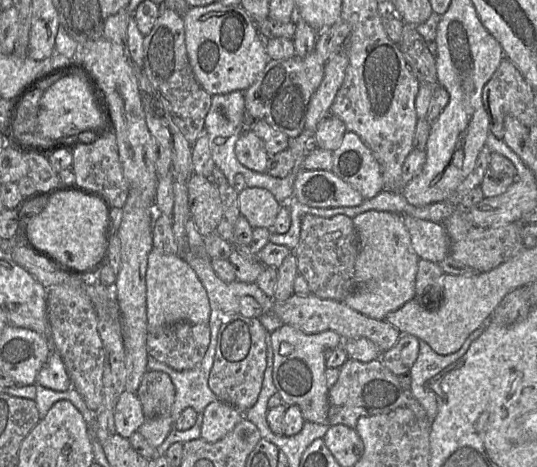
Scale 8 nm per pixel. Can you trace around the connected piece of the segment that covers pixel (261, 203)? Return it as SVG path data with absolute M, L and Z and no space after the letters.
M245 188L238 193L241 216L246 218L253 228L272 230L280 204L273 194L263 188Z

